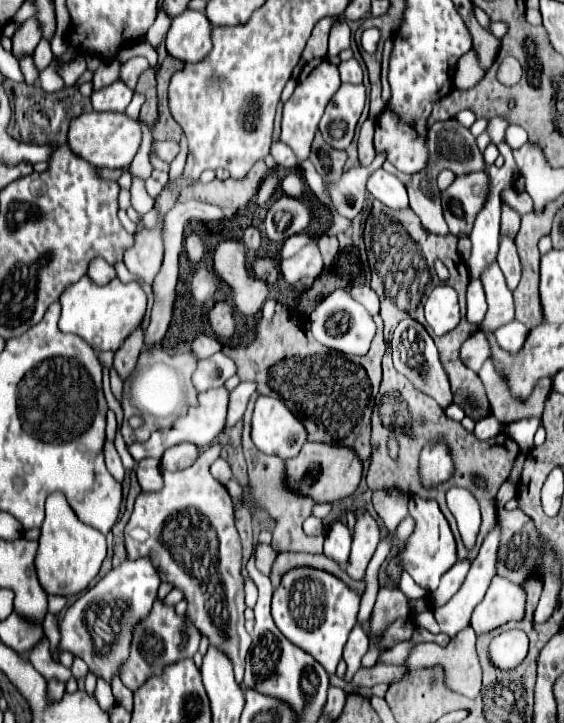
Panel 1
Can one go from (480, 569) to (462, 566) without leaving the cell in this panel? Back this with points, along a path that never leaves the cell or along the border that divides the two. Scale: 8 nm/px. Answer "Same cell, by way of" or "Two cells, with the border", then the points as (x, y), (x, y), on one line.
Two cells, with the border (432, 610), (445, 605), (459, 591), (462, 582), (465, 581), (465, 577), (467, 577), (469, 572), (470, 562)

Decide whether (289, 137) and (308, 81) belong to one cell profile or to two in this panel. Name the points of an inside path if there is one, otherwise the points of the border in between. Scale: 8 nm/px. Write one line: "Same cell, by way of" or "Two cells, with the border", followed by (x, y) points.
Same cell, by way of (304, 109)

